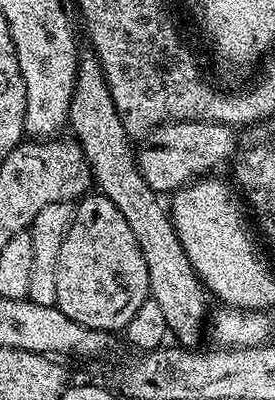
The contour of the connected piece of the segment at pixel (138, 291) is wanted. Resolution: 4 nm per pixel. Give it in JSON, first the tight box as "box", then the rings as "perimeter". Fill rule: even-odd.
{"box":[56,193,150,332],"perimeter":[[[90,193],[77,200],[72,225],[64,237],[64,245],[60,245],[60,257],[56,265],[56,305],[72,321],[97,331],[121,332],[132,321],[136,311],[150,298],[150,282],[148,281],[148,265],[144,265],[144,257],[140,253],[140,245],[136,245],[136,237],[132,237],[132,229],[128,229],[128,221],[124,221],[124,213],[108,201],[101,193]]]}

